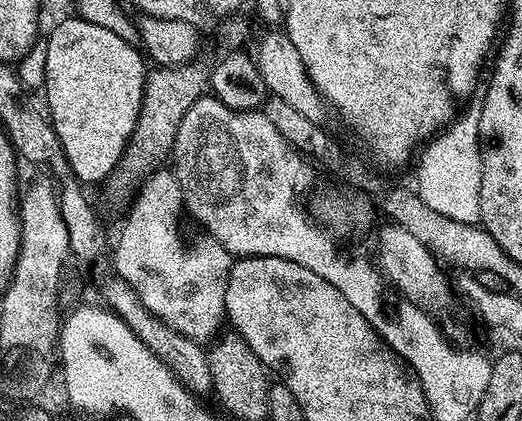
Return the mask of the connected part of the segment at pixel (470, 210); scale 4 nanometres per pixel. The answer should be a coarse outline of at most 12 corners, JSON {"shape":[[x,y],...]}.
{"shape":[[458,115],[420,149],[415,192],[477,224],[479,122]]}

